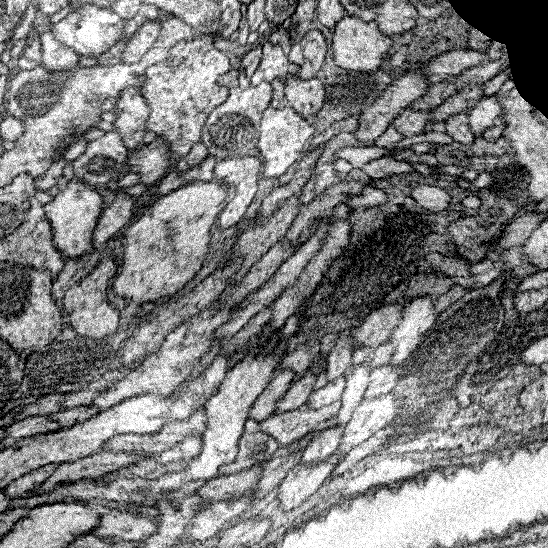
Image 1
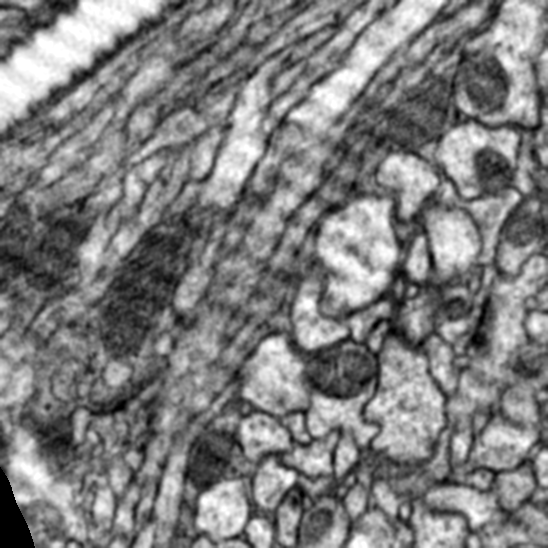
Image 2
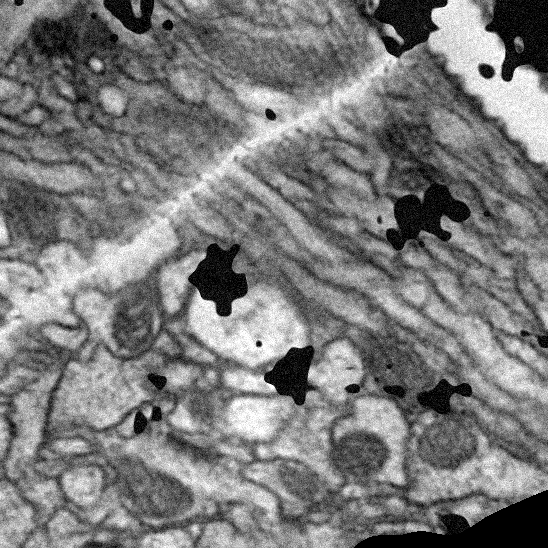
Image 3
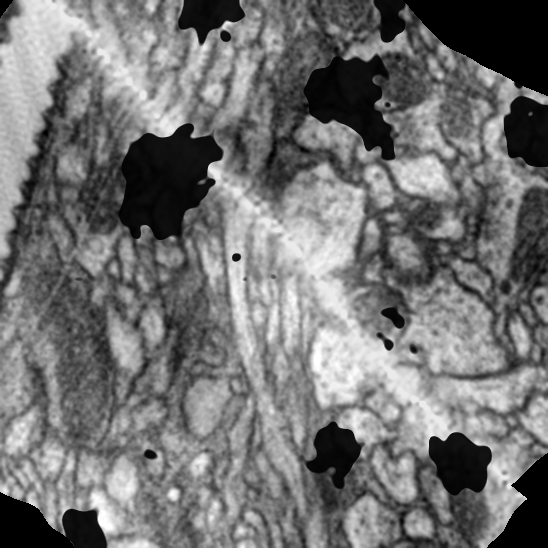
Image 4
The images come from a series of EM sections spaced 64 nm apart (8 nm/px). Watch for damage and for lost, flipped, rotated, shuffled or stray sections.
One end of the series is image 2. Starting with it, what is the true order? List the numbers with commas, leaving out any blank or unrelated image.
2, 1, 3, 4

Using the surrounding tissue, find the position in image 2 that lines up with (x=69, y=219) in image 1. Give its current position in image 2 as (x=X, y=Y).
(x=456, y=249)

